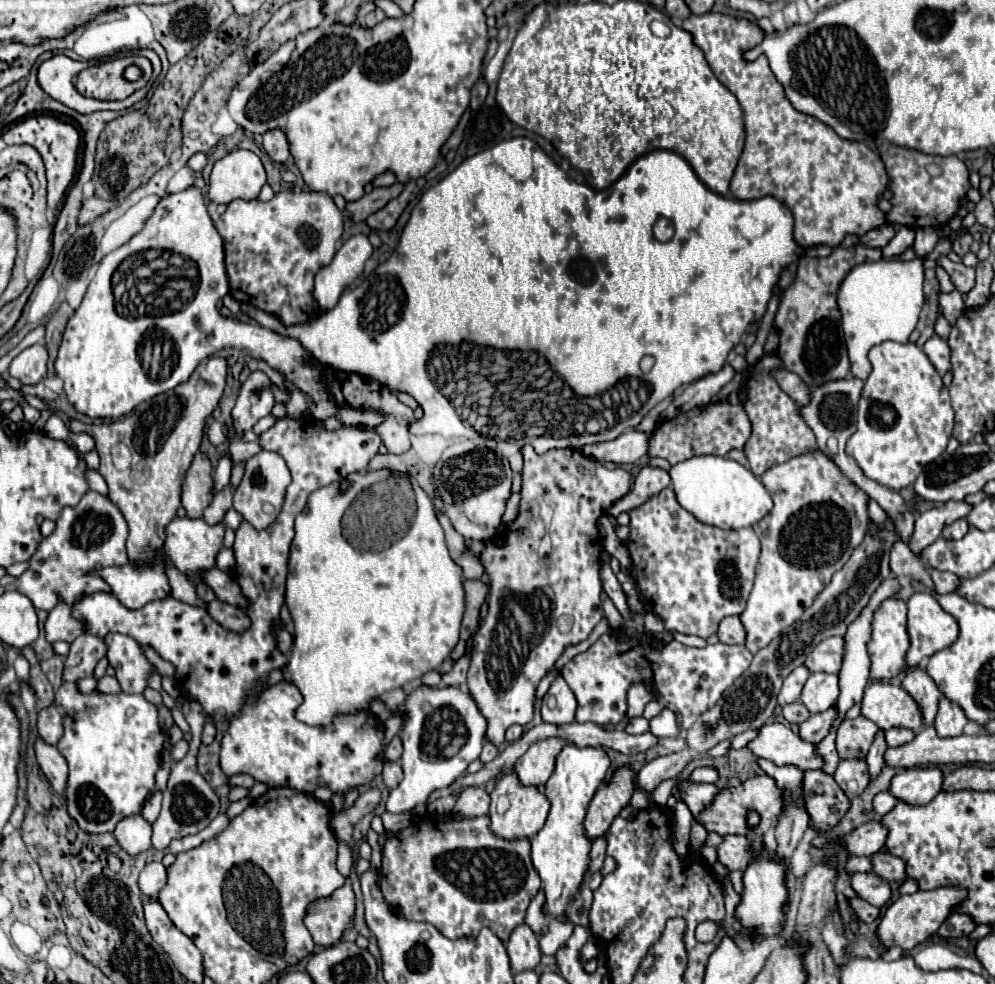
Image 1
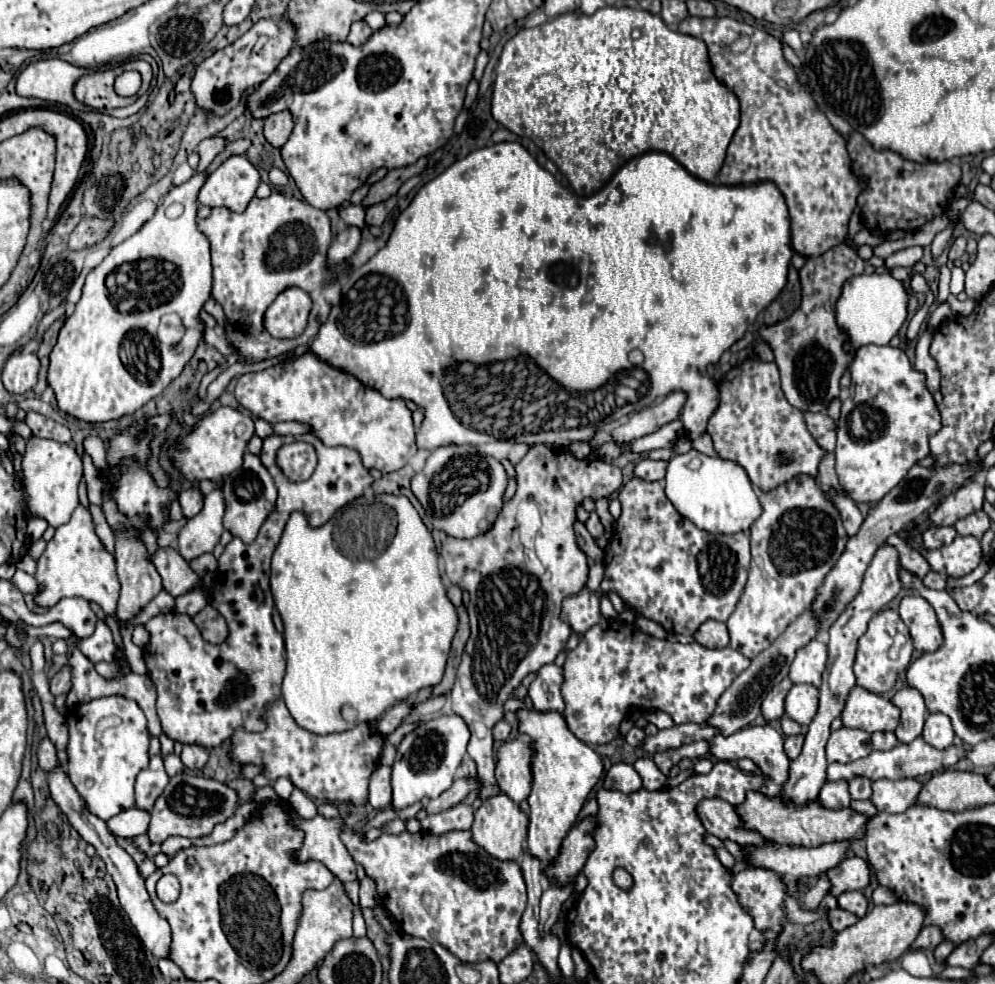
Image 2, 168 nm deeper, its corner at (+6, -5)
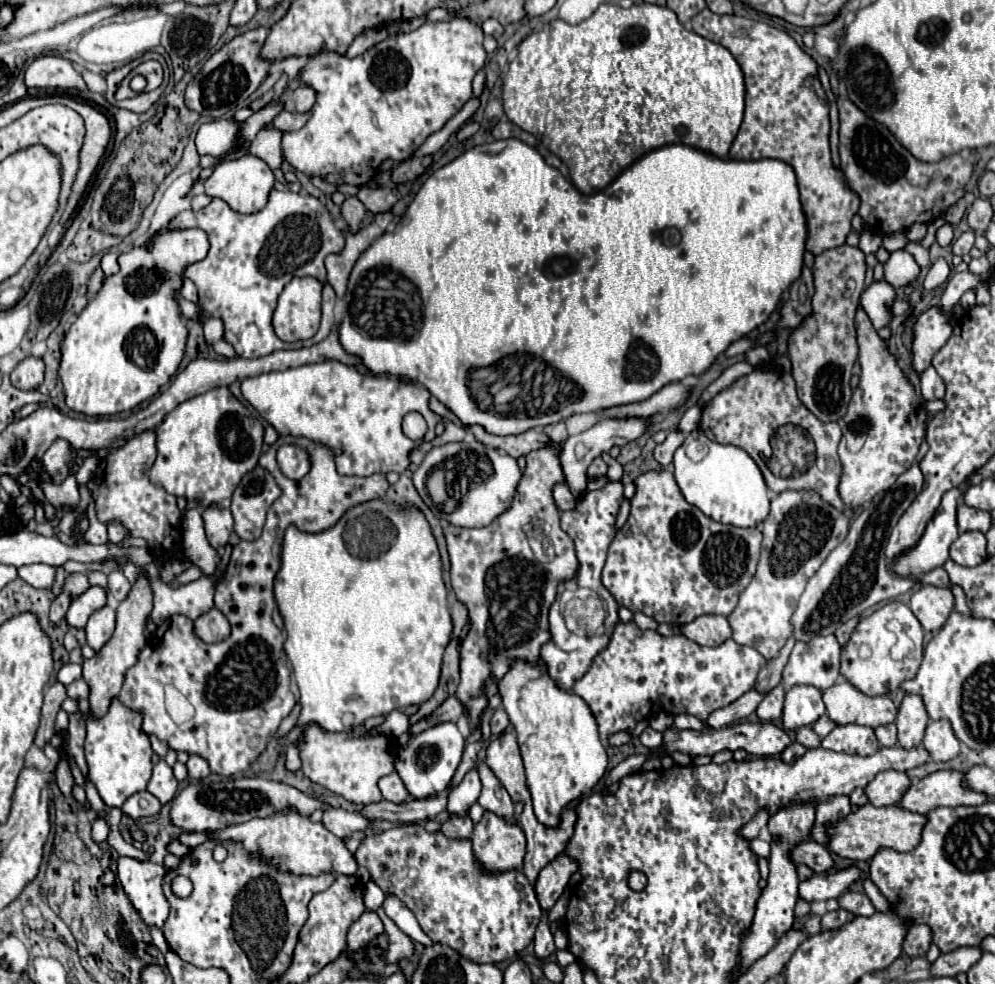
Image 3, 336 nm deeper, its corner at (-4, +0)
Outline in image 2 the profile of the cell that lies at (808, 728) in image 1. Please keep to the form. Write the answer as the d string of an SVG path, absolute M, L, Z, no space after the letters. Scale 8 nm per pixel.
M803 733L801 735L793 735L793 737L785 737L785 753L787 753L787 757L789 759L795 759L795 757L799 757L799 753L801 753L801 747L803 747Z

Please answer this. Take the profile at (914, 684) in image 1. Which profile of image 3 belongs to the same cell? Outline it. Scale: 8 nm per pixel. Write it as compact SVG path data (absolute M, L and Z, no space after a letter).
M905 694L899 714L897 714L897 730L899 730L899 744L903 748L913 748L923 740L925 726L929 722L927 708L917 694Z

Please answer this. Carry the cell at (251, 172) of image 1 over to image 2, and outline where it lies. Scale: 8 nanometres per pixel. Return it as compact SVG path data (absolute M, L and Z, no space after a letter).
M231 155L205 181L199 203L207 207L227 207L235 213L247 209L259 187L259 171L245 155Z

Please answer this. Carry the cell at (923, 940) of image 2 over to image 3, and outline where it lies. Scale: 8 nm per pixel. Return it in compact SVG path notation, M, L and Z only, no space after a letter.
M911 924L909 936L905 938L905 954L907 956L925 956L933 942L933 930L925 924Z

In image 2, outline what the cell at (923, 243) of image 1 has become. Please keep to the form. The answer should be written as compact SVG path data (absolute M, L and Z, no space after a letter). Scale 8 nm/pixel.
M907 247L907 249L897 251L891 257L887 257L885 269L889 271L893 267L913 267L921 257L923 257L923 247Z

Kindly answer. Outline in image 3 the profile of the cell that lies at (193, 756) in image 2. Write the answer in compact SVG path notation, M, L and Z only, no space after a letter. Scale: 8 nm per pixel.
M191 754L189 760L187 760L187 770L189 770L189 778L193 780L199 780L199 778L205 778L211 770L209 770L209 762L203 758L203 756L197 756L197 754Z

